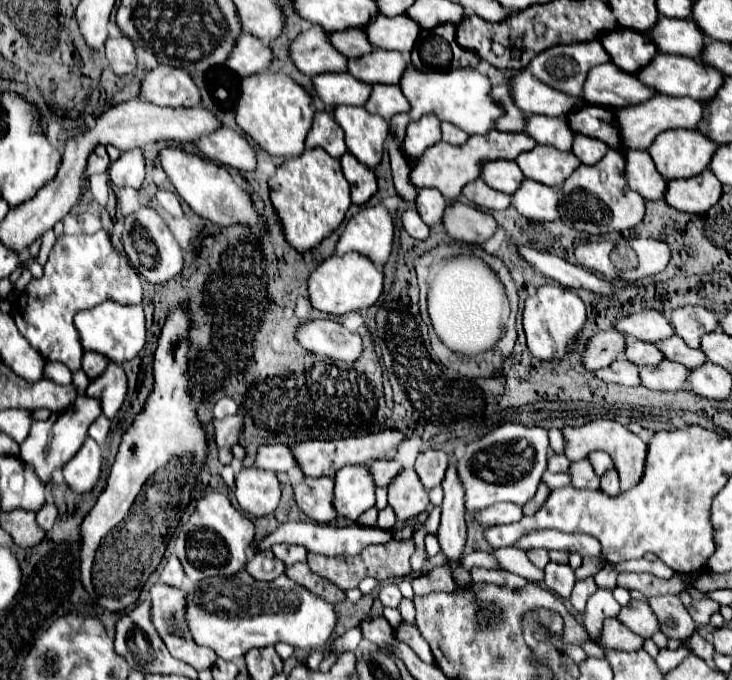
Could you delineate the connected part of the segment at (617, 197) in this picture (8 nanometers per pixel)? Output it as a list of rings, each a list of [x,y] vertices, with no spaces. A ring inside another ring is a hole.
[[[578,135],[576,143],[572,143],[572,153],[584,165],[580,165],[560,187],[560,219],[572,229],[584,231],[588,235],[606,235],[612,231],[636,227],[644,217],[644,199],[626,189],[624,157],[620,155],[620,151],[604,147],[604,143],[600,143],[598,139]]]

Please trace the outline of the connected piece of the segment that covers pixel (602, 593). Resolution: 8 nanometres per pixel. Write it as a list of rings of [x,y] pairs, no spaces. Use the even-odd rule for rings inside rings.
[[[596,589],[596,593],[590,595],[584,611],[584,627],[590,633],[592,639],[598,639],[602,631],[602,621],[606,617],[616,617],[620,611],[620,605],[612,597],[610,589]]]

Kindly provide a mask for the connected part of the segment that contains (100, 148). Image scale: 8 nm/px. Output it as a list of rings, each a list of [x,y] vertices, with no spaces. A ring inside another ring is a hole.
[[[96,145],[96,149],[90,153],[88,157],[88,167],[86,167],[86,177],[94,175],[94,173],[102,173],[108,169],[108,163],[110,163],[110,157],[106,153],[106,147],[104,145]]]

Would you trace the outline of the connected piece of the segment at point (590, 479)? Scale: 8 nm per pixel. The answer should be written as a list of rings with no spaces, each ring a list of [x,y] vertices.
[[[588,459],[573,462],[570,465],[571,484],[576,489],[599,489],[600,478],[594,473]]]

